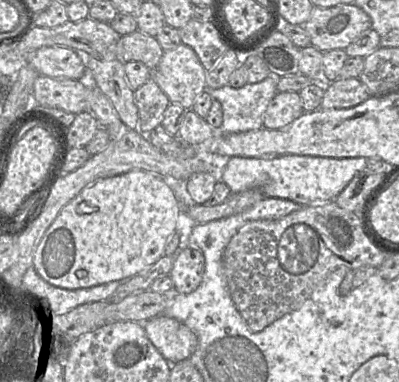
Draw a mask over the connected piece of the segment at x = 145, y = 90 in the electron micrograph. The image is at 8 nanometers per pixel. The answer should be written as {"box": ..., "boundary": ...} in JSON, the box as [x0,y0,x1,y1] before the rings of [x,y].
{"box":[134,78,170,134],"boundary":[[[152,78],[134,90],[134,99],[138,109],[138,130],[148,134],[161,125],[170,101]]]}

